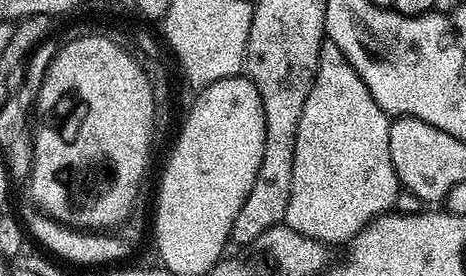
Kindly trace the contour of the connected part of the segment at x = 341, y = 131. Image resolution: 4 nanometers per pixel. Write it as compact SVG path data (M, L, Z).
M327 40L323 42L318 56L318 72L314 76L310 96L306 96L306 104L302 108L302 120L298 120L298 136L294 144L294 180L290 180L290 204L286 204L283 225L294 228L294 232L298 232L302 236L310 236L325 244L333 244L332 242L344 244L369 222L374 221L379 214L389 213L397 205L396 193L402 188L398 176L394 172L394 164L390 160L391 127L389 114L380 107L378 100L374 100L374 96L370 96L370 88L366 88L366 84L362 82L358 72L350 64L350 60L346 60L346 56L342 56L342 48L338 48L338 44Z

